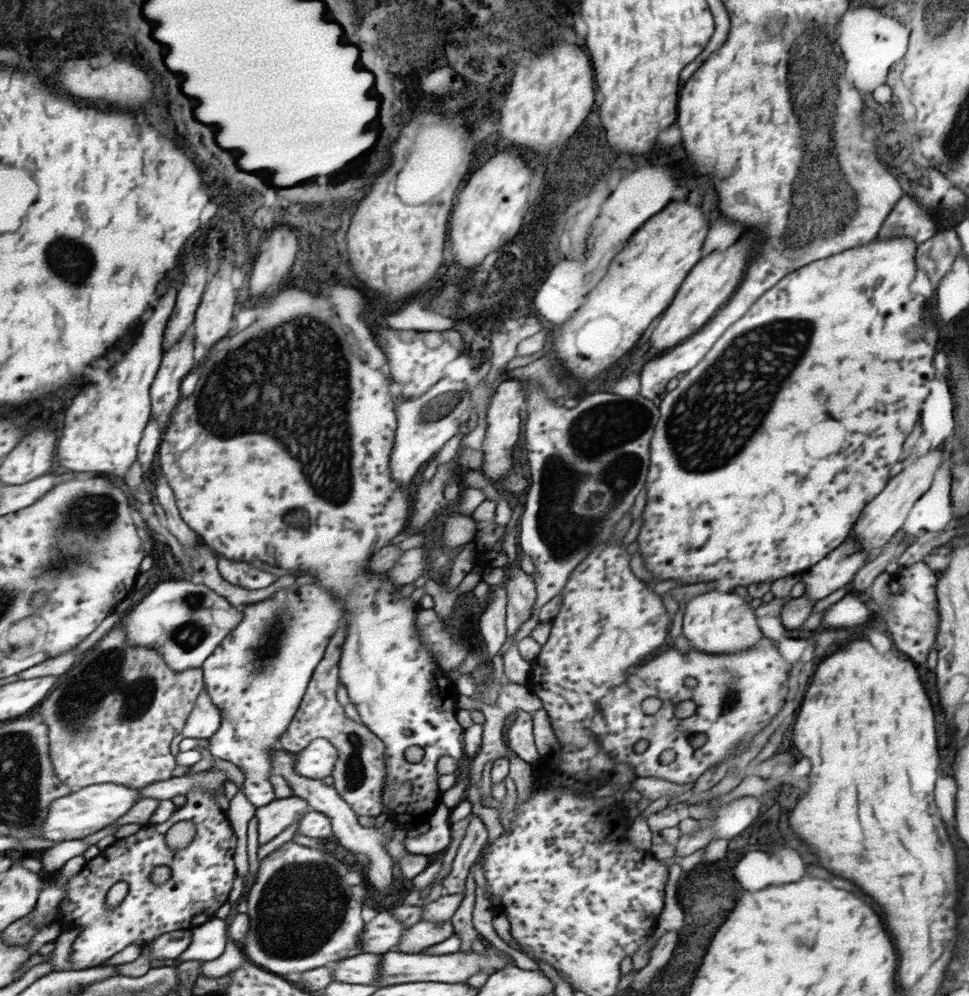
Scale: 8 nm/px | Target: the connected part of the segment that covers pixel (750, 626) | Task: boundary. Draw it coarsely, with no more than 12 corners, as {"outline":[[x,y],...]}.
{"outline":[[737,594],[685,602],[681,632],[692,650],[733,654],[761,638]]}

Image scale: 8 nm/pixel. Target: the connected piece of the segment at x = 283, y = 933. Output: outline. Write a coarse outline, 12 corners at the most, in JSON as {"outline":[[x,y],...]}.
{"outline":[[287,841],[247,893],[246,956],[293,978],[361,953],[350,865]]}

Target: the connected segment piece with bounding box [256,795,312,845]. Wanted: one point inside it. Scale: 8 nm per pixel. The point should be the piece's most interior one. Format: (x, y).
(274, 818)

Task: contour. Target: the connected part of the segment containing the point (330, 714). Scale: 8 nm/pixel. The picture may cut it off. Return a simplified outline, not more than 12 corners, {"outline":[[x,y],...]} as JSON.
{"outline":[[348,620],[329,643],[276,750],[325,738],[333,785],[357,814],[382,811],[385,746],[339,704]]}

